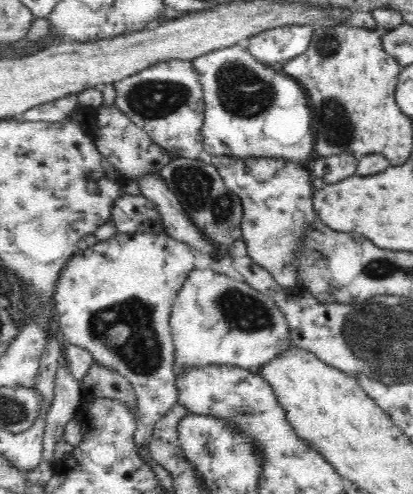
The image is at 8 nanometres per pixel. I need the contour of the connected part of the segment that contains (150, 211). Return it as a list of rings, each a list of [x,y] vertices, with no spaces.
[[[122,193],[111,210],[111,221],[119,233],[163,233],[160,214],[155,205],[142,194]]]

